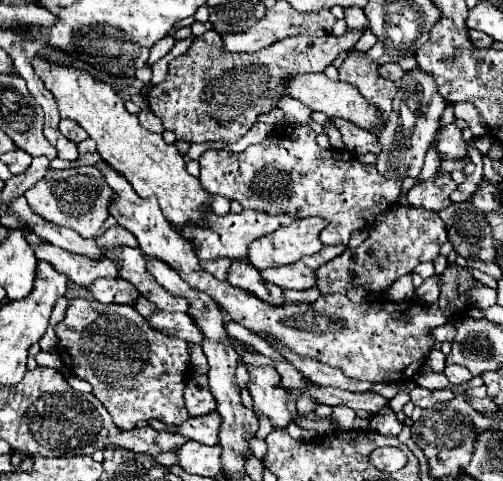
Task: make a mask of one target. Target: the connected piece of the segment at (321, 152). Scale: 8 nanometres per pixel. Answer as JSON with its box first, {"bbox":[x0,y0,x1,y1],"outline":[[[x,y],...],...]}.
{"bbox":[200,125,400,245],"outline":[[[276,125],[272,133],[258,145],[250,145],[242,153],[232,153],[226,149],[210,149],[200,159],[200,183],[206,191],[222,195],[226,199],[236,199],[244,209],[266,211],[270,215],[292,213],[298,217],[324,217],[328,227],[322,231],[320,239],[324,245],[348,245],[354,231],[366,229],[374,223],[376,215],[396,205],[400,199],[400,179],[382,177],[374,165],[360,163],[350,151],[340,149],[320,149],[316,143],[316,133],[308,125]]]}

